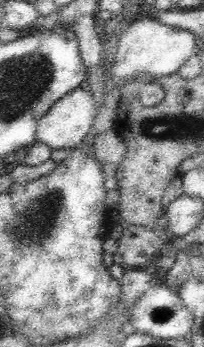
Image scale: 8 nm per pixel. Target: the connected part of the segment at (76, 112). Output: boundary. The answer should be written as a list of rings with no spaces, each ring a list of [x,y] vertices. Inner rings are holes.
[[[76,88],[61,98],[37,123],[36,140],[52,150],[75,150],[87,136],[97,114],[98,106],[91,92]]]

